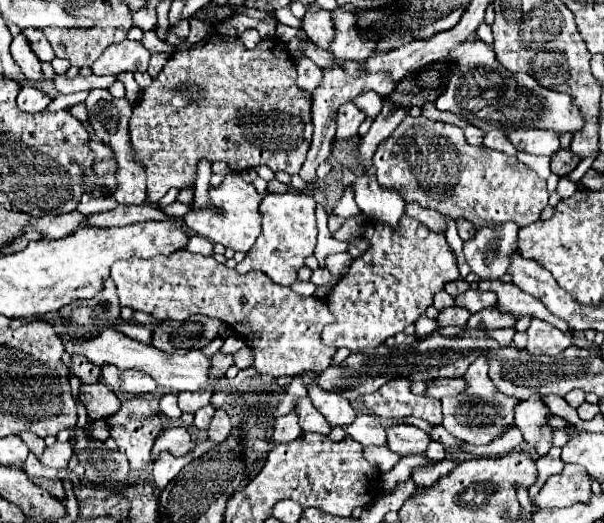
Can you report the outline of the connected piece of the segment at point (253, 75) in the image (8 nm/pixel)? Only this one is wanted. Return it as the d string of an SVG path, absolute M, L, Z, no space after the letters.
M213 34L207 42L203 42L201 46L193 46L189 50L177 50L171 54L169 62L165 64L163 72L153 80L151 86L147 86L141 92L141 102L133 108L133 116L129 120L129 134L131 134L131 144L137 152L137 158L145 164L145 172L147 172L147 202L149 204L157 204L169 188L189 188L195 184L197 180L197 164L201 160L209 160L209 162L225 162L231 170L241 172L247 168L255 168L255 166L269 166L273 172L287 172L287 174L297 174L303 166L307 148L311 144L311 98L303 96L303 92L297 88L295 84L295 62L289 56L285 42L281 42L279 38L265 38L261 40L255 48L245 48L245 44L241 42L239 36L223 36L223 34Z

